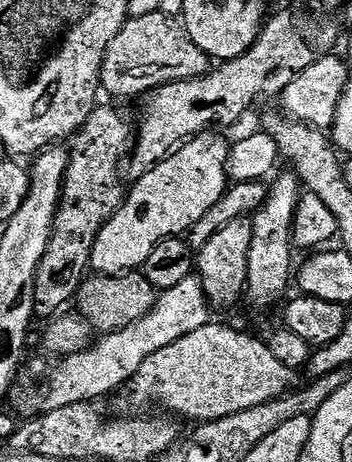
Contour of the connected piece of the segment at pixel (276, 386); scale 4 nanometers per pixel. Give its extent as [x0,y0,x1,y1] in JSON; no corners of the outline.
[127,323,294,423]

